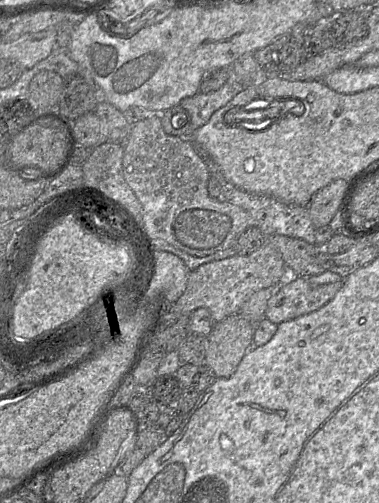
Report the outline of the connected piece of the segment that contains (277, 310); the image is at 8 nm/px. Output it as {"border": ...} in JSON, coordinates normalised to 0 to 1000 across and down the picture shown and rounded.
{"border":[[[760,547],[707,602],[699,630],[726,644],[834,618],[863,604],[902,573],[905,557],[823,567],[810,553]]]}

